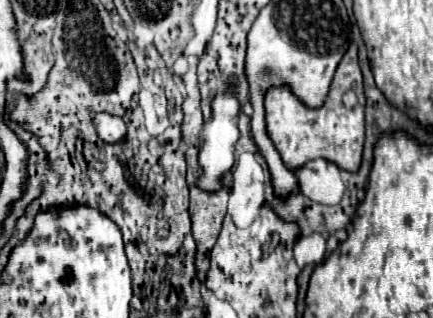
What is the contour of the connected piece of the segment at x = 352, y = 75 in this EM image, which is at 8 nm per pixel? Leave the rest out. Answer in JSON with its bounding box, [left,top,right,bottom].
[265,46,365,172]

